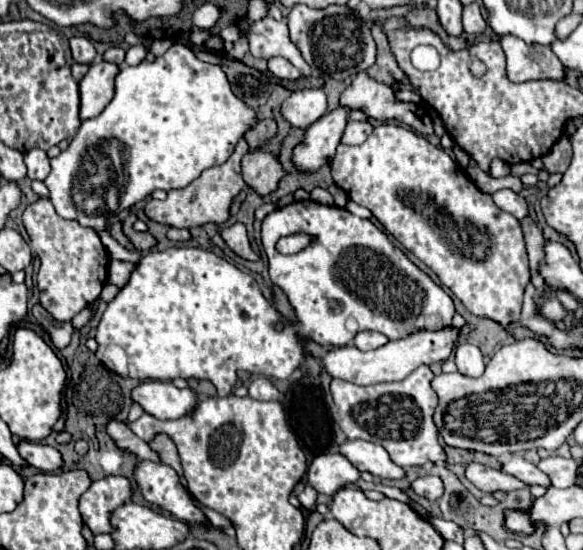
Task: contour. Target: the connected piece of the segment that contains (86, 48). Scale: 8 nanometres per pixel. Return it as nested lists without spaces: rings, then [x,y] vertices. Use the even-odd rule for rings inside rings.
[[[73,37],[71,51],[73,51],[73,61],[77,63],[93,63],[97,59],[97,51],[87,37]]]

